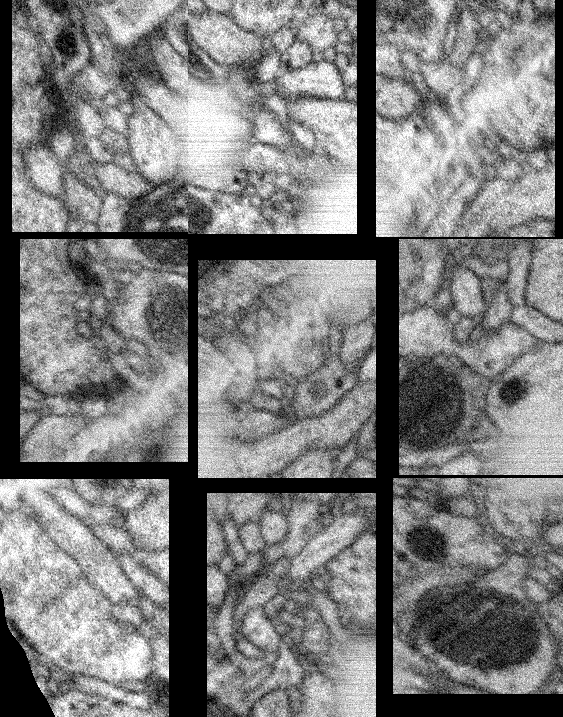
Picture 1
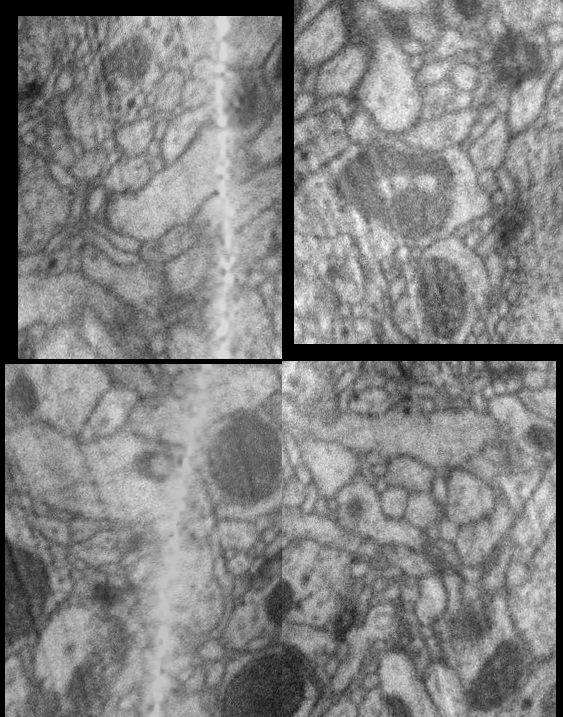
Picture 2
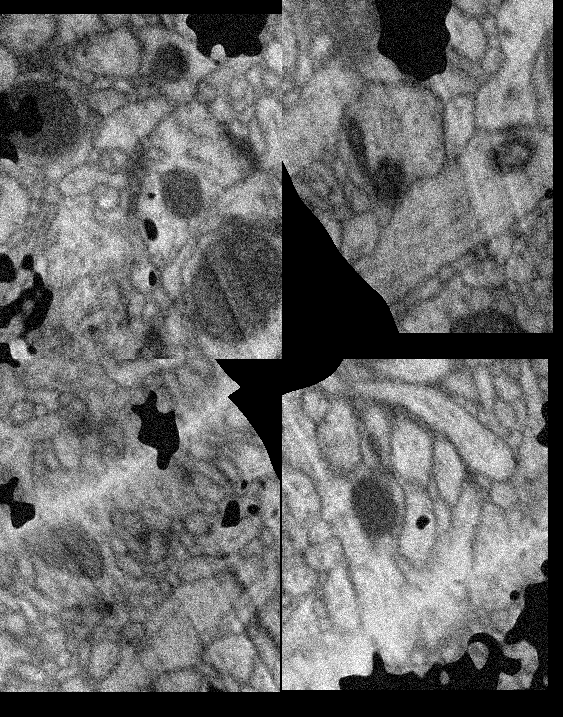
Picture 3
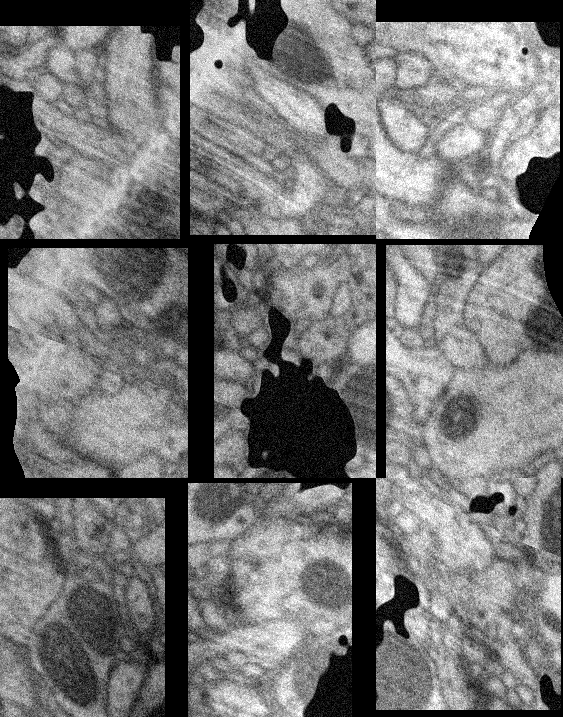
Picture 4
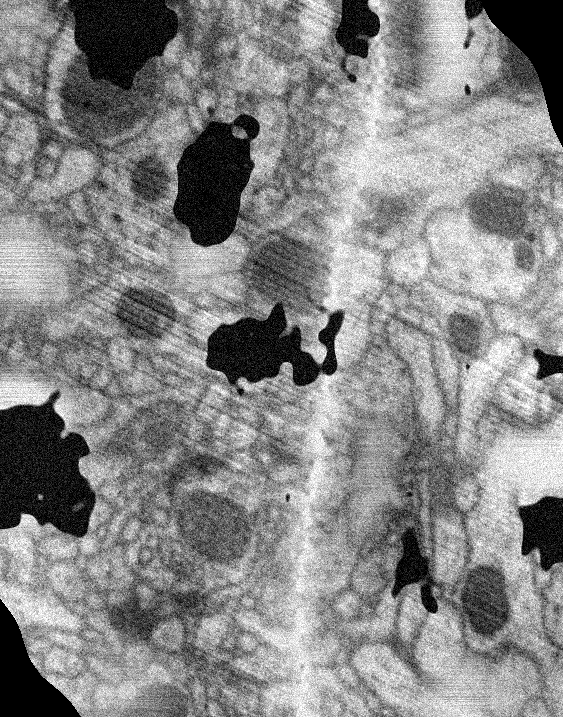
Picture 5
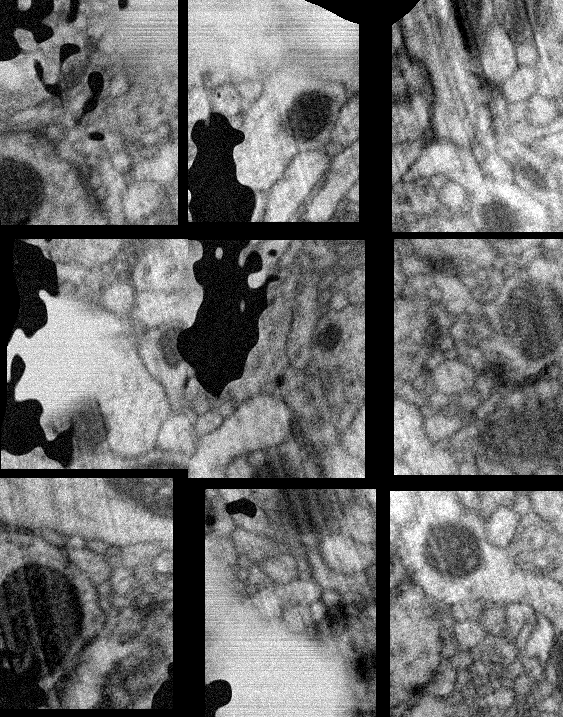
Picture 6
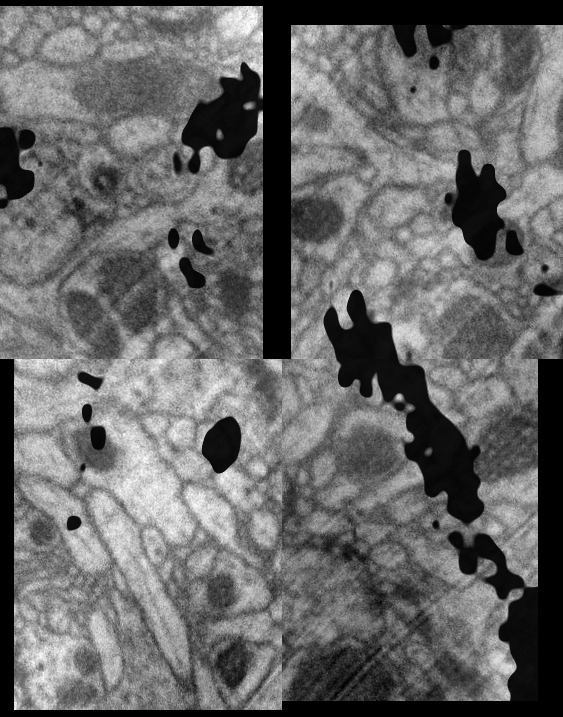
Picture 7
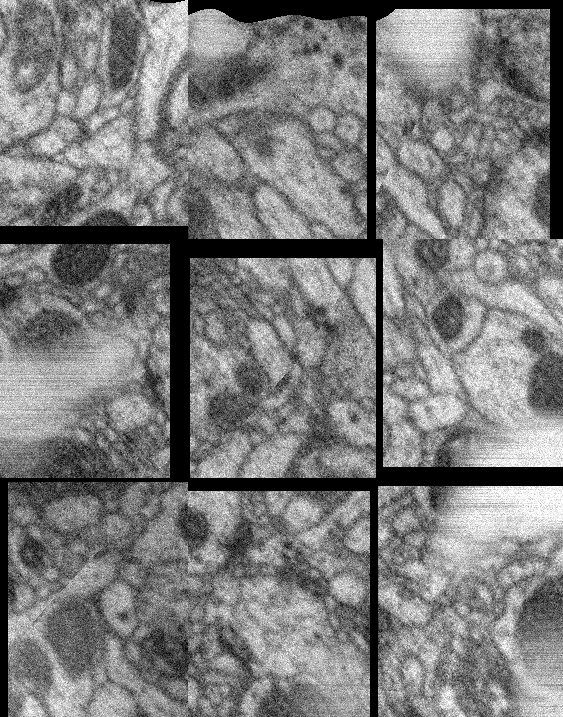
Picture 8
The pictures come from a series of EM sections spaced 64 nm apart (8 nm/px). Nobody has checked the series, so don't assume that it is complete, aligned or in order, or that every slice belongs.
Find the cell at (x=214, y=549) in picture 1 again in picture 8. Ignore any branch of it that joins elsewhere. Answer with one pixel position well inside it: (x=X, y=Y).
(x=74, y=512)

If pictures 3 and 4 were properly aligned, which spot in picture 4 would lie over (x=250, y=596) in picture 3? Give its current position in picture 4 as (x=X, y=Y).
(x=90, y=454)

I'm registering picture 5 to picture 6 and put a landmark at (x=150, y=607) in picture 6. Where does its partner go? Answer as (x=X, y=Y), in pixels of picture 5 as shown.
(x=310, y=90)

